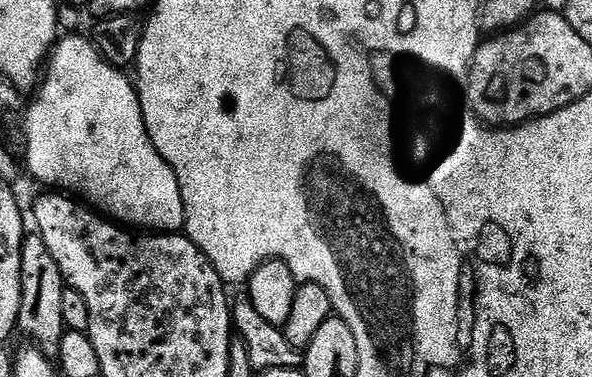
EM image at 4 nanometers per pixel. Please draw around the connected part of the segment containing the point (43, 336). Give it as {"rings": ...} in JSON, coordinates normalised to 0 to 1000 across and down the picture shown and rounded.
{"rings":[[[63,626],[39,634],[35,668],[35,828],[32,830],[30,883],[47,897],[51,915],[78,944],[100,936],[100,915],[110,883],[103,838],[103,785],[110,751],[96,711],[96,690],[83,679],[83,658]]]}

